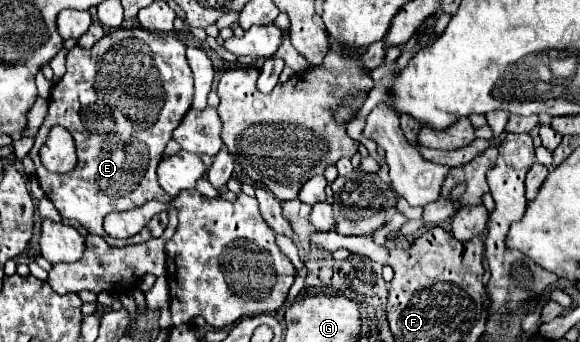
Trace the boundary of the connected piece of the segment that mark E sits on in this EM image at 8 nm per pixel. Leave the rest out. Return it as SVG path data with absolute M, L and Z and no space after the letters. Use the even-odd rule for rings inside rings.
M115 28L109 30L105 38L101 38L93 48L71 48L67 54L67 72L65 76L53 86L49 96L49 112L45 122L35 136L35 144L31 148L31 160L37 168L37 180L45 192L45 196L55 204L59 214L67 220L77 220L89 234L103 236L111 246L129 246L147 242L151 238L159 238L167 226L167 212L165 220L151 220L139 236L131 240L117 240L111 238L103 230L103 218L115 210L129 210L135 206L145 204L147 200L159 200L169 204L171 198L157 182L157 164L163 156L167 142L173 138L173 130L191 108L193 100L193 72L185 58L185 44L175 36L155 34L141 28ZM59 124L67 128L77 144L77 166L73 172L67 174L51 174L39 160L39 148L43 146L49 130Z

